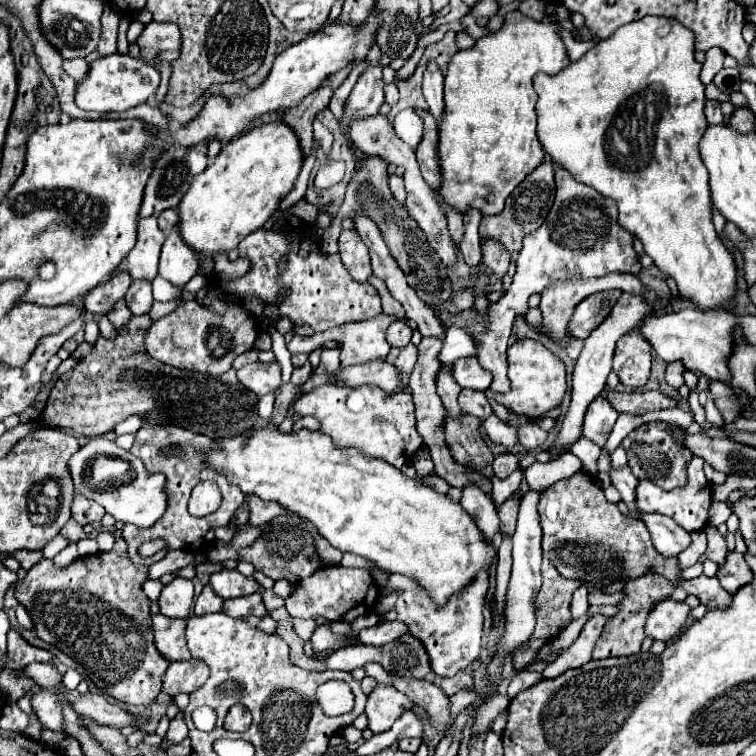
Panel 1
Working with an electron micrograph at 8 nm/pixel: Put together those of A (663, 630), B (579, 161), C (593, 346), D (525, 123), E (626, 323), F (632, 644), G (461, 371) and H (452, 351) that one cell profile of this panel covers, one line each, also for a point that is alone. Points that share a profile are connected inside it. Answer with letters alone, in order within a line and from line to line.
A
B
C E
D
F
G
H

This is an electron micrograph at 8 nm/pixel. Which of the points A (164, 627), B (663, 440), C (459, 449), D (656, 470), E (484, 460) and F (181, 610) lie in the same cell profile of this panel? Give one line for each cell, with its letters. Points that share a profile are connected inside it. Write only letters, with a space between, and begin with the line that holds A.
A
B D
C E
F

